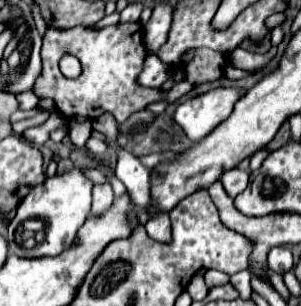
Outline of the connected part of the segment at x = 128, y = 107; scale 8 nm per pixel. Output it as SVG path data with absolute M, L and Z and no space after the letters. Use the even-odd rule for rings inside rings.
M139 22L135 24L117 24L117 26L107 26L103 30L93 30L93 28L83 28L75 26L63 32L61 36L63 48L61 52L71 52L73 56L79 58L83 72L77 80L69 78L55 78L55 28L49 28L45 38L43 38L43 74L37 78L33 92L39 98L53 98L57 110L67 116L85 116L89 120L99 118L103 112L113 112L117 122L123 124L131 114L143 110L151 102L175 102L183 94L187 94L193 84L191 82L179 82L171 90L161 90L161 88L141 88L135 84L137 74L141 72L143 60L145 60L145 46L143 46L143 28Z

